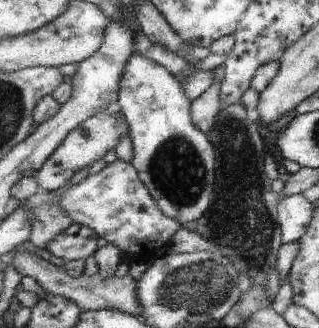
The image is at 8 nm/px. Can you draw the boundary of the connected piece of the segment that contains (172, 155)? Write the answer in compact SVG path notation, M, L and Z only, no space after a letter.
M137 52L129 60L117 108L121 110L123 118L128 122L128 128L131 129L130 138L135 149L135 158L131 162L160 210L181 225L199 221L208 212L216 189L215 146L192 120L191 107L192 102L184 94L183 84L167 68Z

